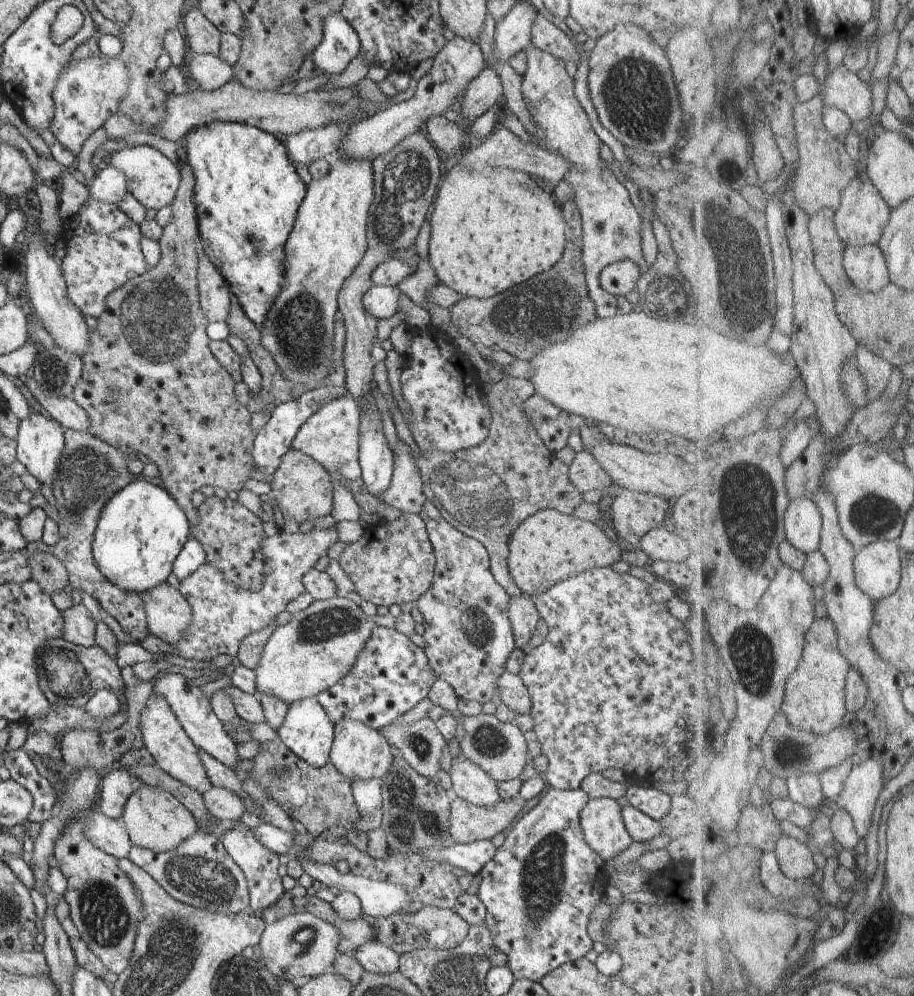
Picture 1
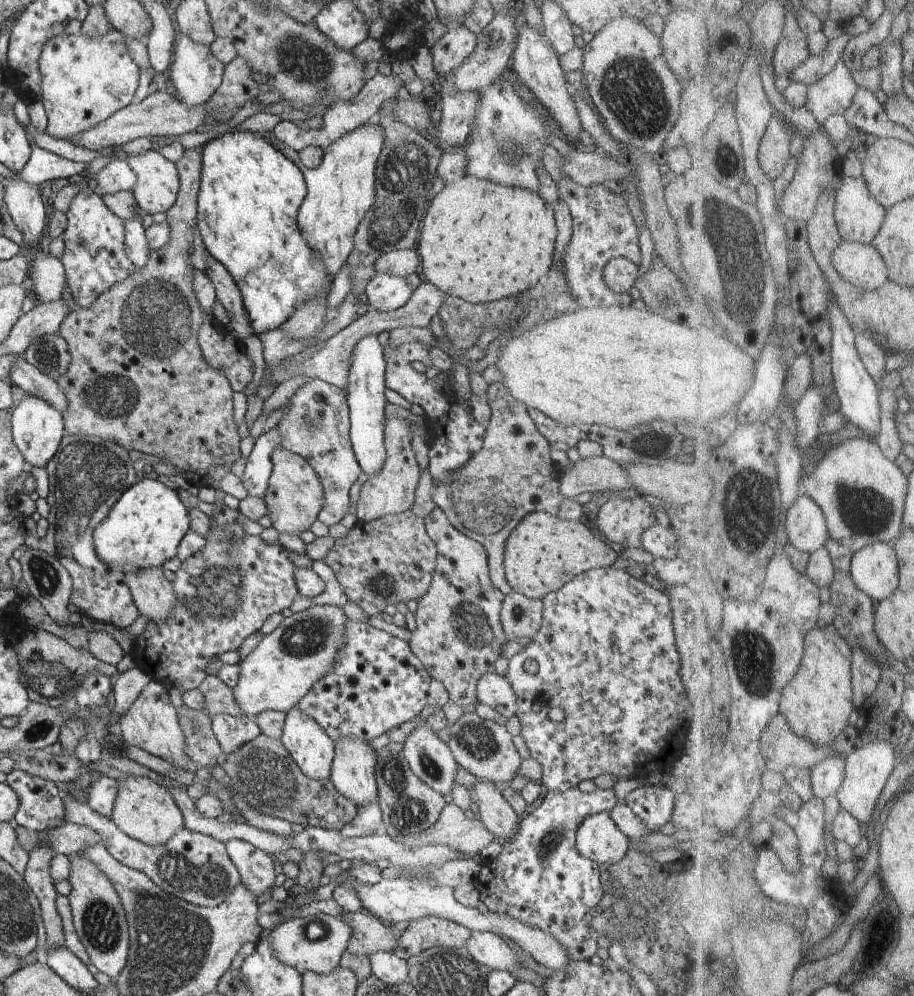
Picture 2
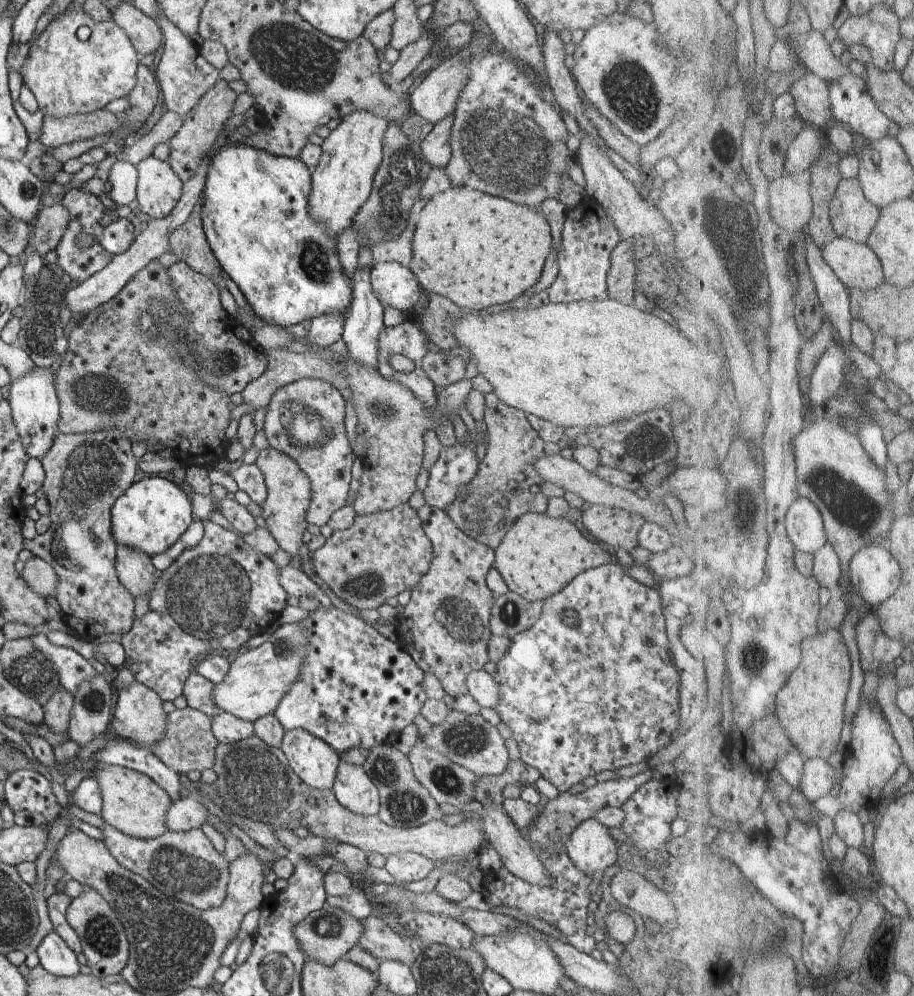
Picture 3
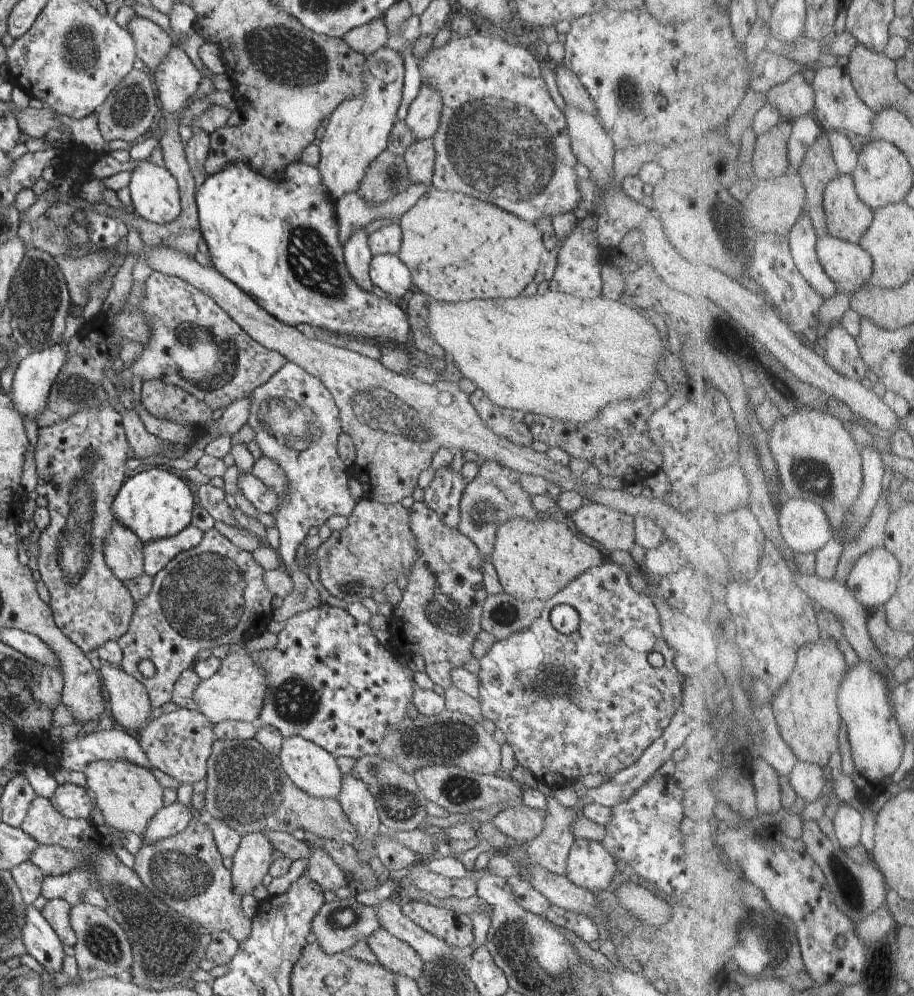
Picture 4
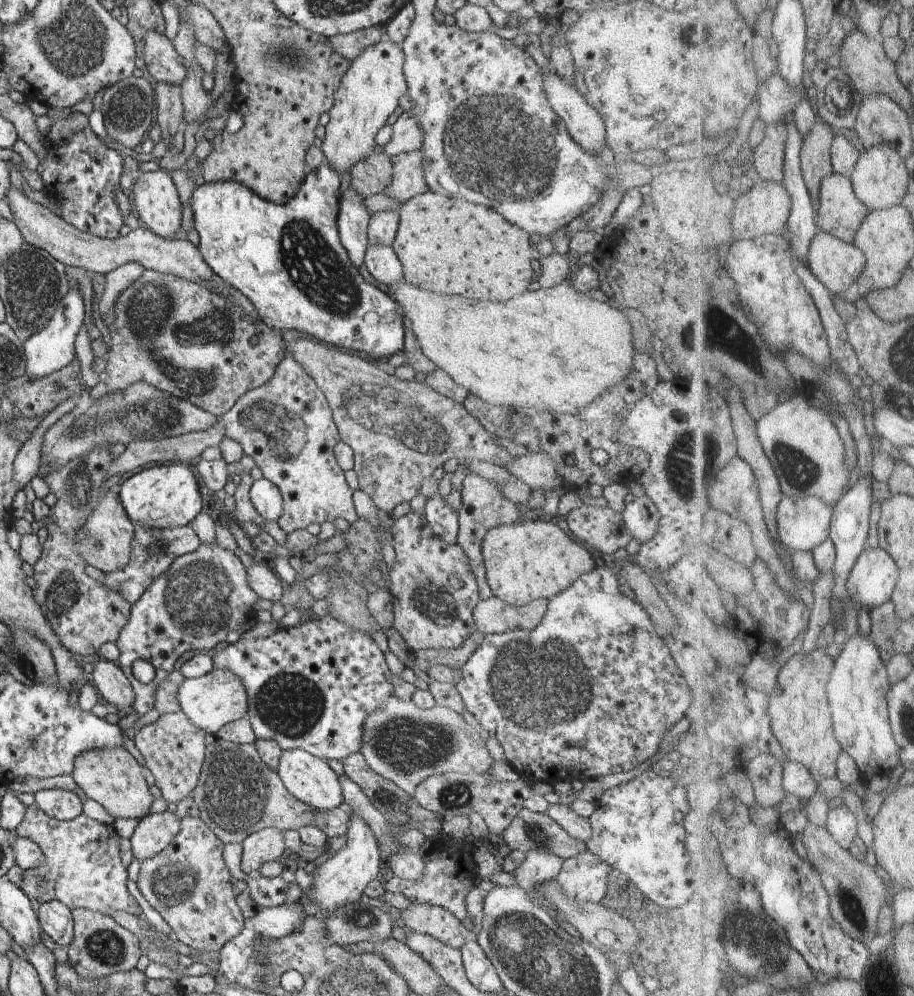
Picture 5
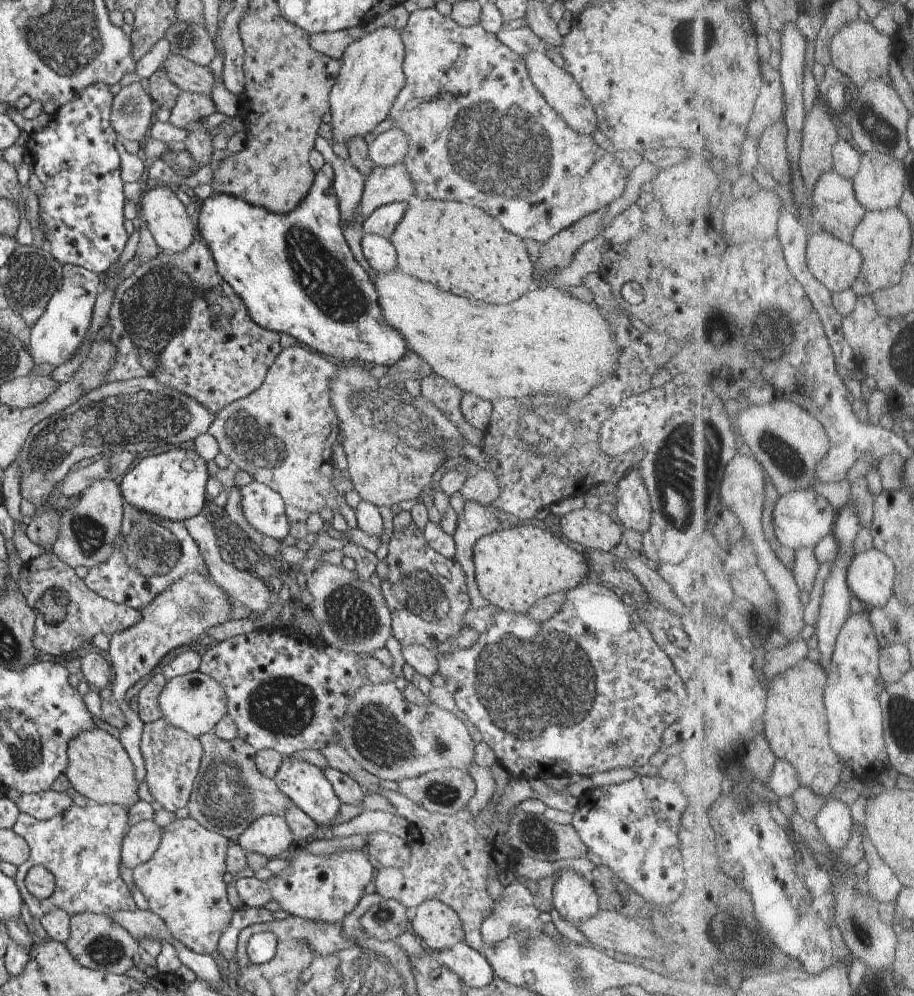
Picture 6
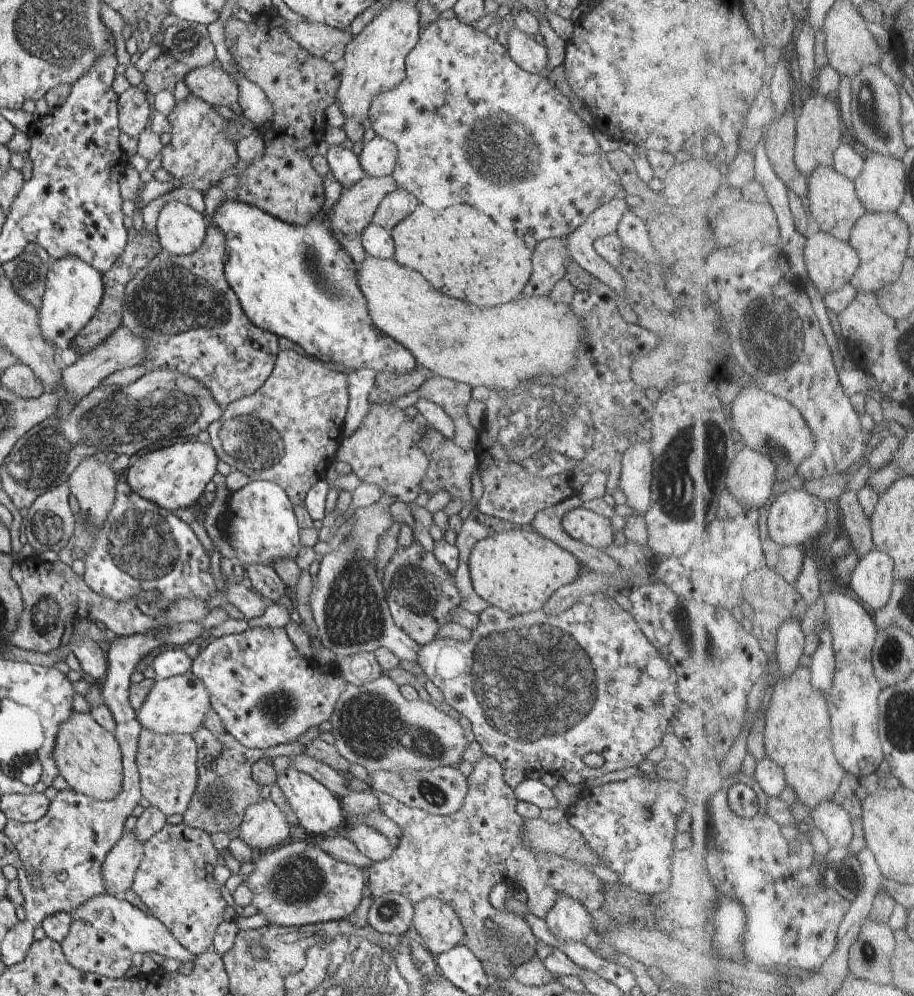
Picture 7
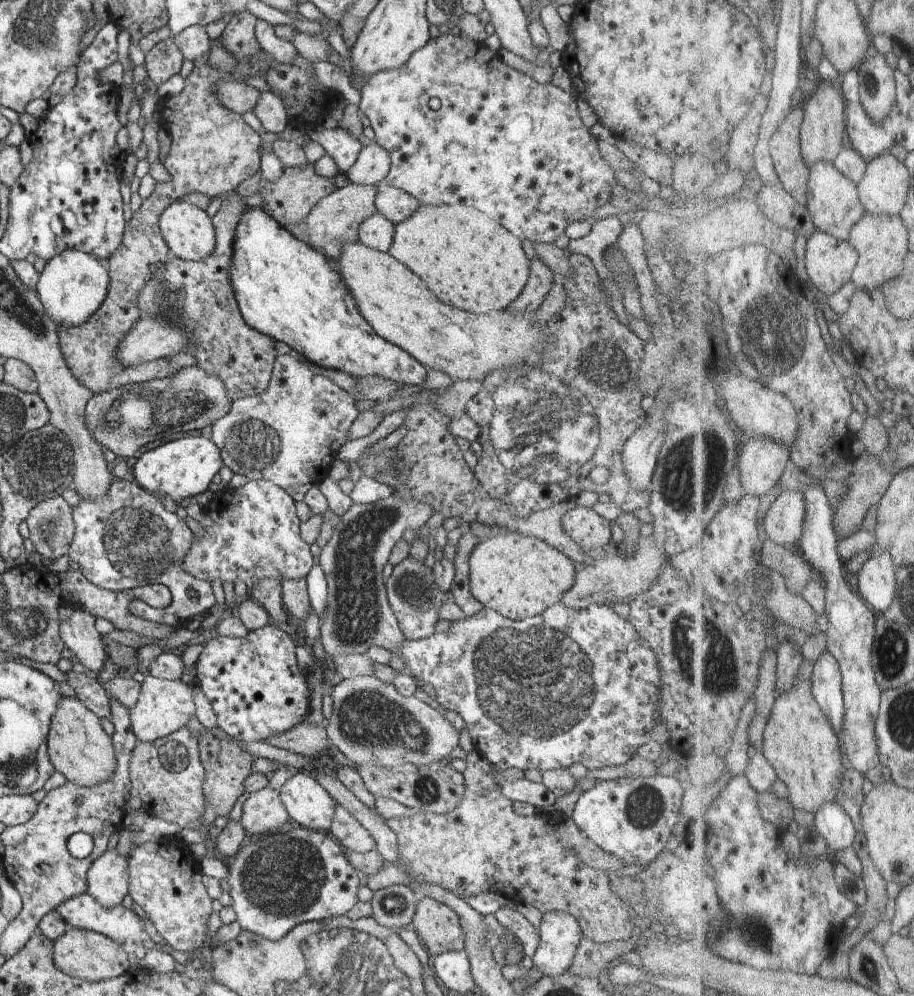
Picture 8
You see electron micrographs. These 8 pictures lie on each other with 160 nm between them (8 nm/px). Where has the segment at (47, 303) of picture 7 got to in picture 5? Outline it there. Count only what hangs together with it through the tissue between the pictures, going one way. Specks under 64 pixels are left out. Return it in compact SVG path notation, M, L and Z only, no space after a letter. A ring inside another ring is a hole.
M70 287L51 319L23 343L26 359L25 374L29 376L30 381L44 378L75 363L75 345L80 330L84 328L84 316L86 316L86 308L84 308L83 296L77 287Z

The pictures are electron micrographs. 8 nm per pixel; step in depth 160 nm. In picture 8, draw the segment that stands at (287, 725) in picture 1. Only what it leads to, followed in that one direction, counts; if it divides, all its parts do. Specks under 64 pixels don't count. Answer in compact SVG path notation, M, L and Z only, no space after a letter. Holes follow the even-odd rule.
M294 771L279 793L289 817L300 827L329 834L336 801L314 776Z

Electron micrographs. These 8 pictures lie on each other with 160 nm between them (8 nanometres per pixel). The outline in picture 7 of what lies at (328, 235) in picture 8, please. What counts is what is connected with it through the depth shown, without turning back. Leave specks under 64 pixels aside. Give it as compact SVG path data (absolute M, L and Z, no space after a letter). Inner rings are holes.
M391 174L381 177L365 176L353 187L344 190L335 206L330 211L326 211L326 218L331 222L335 237L351 256L351 263L354 265L362 264L367 257L363 249L362 237L365 228L372 223L374 211L388 193L398 188Z

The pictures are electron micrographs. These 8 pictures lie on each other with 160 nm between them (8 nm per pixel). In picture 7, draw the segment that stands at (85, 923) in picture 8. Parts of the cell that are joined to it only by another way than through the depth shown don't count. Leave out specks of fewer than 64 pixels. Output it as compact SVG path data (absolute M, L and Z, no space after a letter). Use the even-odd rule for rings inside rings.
M108 893L98 895L85 902L82 906L79 906L73 916L76 919L92 923L102 934L116 937L134 953L157 952L166 958L180 960L182 963L194 962L196 960L196 956L187 951L160 920L153 914L144 913L140 908L126 901L126 899L118 900L114 895Z

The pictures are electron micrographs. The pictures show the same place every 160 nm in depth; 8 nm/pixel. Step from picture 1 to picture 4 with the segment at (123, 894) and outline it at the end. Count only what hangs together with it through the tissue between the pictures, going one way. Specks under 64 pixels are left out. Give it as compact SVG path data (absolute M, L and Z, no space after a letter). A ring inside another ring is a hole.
M78 903L69 912L70 924L74 929L77 941L73 946L80 978L86 980L107 976L118 976L125 970L131 970L133 952L130 941L118 922L108 912L88 903Z

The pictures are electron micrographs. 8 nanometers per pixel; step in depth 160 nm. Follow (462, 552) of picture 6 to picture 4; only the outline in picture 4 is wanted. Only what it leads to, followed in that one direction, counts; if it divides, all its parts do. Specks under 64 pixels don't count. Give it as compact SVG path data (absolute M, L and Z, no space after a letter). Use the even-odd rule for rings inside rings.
M486 460L476 477L464 487L457 529L465 534L485 554L483 565L483 585L488 595L499 595L503 592L497 570L492 564L491 554L494 549L495 532L500 525L512 517L536 519L540 515L532 507L531 496L520 485L520 474L503 467L497 461Z

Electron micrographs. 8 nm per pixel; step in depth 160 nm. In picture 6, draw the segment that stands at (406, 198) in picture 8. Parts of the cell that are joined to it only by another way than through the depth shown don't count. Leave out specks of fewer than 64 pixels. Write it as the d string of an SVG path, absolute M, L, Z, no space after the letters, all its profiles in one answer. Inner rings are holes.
M395 202L377 208L368 218L366 218L366 221L363 222L362 228L364 234L377 234L389 240L394 229L402 220L407 206L408 203Z

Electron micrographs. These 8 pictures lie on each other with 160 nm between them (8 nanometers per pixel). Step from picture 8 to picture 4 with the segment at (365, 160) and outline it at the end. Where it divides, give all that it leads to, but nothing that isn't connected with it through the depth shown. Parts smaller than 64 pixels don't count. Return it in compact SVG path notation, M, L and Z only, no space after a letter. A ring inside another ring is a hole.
M424 81L418 95L409 104L405 118L407 126L416 136L416 140L427 139L435 134L442 109L441 92Z

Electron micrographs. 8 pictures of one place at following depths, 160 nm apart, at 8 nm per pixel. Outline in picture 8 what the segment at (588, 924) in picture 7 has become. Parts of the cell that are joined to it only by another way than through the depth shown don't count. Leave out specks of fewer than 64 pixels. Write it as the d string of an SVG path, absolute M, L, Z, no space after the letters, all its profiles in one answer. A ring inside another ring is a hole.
M566 911L545 912L539 931L539 947L528 963L546 977L558 977L568 972L582 937L576 917Z

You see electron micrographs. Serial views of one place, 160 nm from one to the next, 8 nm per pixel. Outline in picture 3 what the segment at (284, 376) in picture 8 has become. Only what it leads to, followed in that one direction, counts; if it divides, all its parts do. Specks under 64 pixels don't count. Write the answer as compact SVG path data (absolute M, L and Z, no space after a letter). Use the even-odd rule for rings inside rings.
M300 379L277 390L268 404L264 430L270 446L288 453L311 480L307 522L324 526L330 516L346 505L352 464L357 457L346 437L342 393L322 379Z

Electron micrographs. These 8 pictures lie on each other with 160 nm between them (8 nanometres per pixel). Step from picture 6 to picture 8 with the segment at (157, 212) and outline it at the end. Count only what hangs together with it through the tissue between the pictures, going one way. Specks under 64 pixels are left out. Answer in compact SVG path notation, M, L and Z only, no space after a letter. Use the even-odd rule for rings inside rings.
M174 201L159 216L159 229L171 256L184 261L201 261L215 247L215 228L205 210Z

